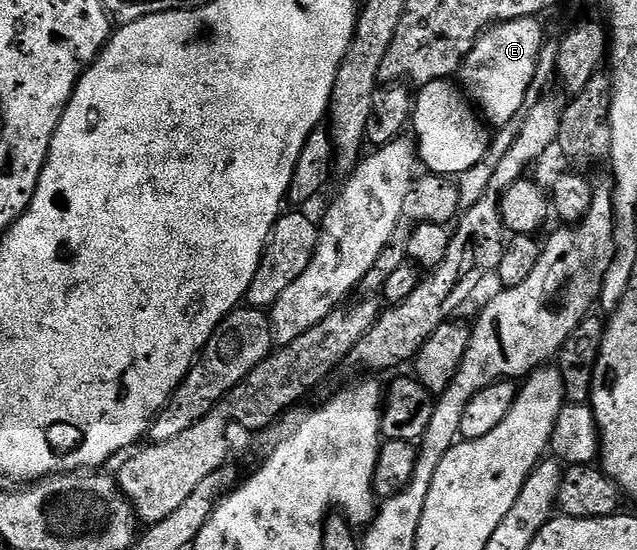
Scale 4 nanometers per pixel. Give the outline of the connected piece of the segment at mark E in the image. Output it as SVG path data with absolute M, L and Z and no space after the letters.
M526 16L520 20L504 20L488 28L459 67L458 83L488 125L509 123L524 111L528 103L527 91L535 80L539 55L543 52L543 28L539 22L536 17Z

